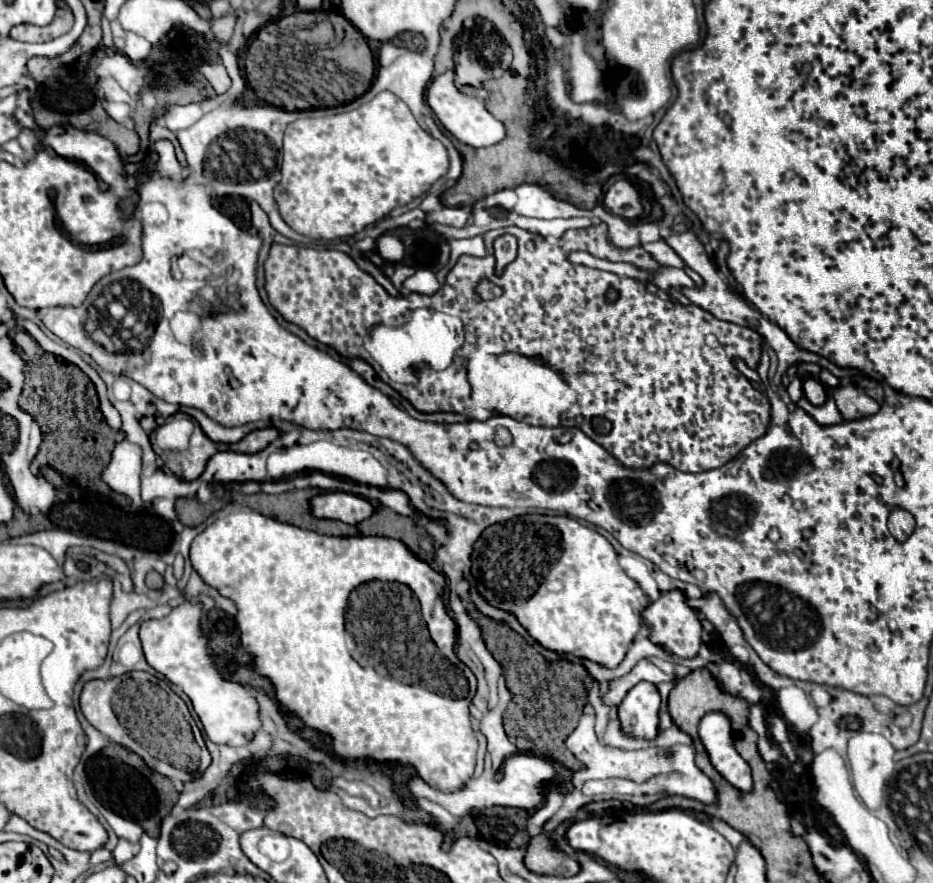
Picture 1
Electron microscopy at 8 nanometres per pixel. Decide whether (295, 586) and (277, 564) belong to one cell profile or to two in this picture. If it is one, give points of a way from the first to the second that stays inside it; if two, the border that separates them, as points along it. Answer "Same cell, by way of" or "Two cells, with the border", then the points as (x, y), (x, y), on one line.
Same cell, by way of (289, 572)

